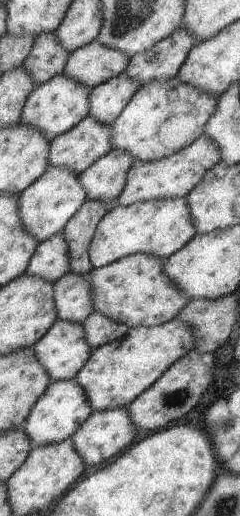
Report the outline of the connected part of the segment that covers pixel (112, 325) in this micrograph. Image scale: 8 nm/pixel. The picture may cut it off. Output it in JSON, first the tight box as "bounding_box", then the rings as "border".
{"bounding_box":[81,312,129,349],"border":[[[92,312],[81,323],[86,330],[86,340],[92,349],[101,348],[102,345],[110,344],[115,340],[121,340],[129,332],[129,327],[124,323],[113,321],[99,312]]]}

